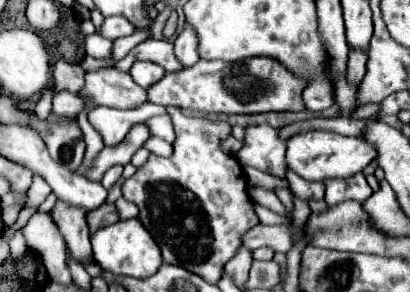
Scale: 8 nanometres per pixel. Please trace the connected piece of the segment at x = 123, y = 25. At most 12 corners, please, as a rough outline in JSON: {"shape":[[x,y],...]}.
{"shape":[[122,16],[104,20],[102,36],[108,40],[132,34],[136,26]]}

